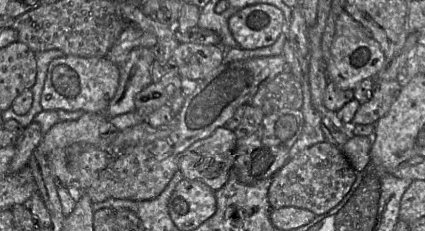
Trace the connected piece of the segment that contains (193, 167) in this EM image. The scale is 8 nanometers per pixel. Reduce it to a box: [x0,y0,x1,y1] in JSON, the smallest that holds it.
[180,127,236,191]

